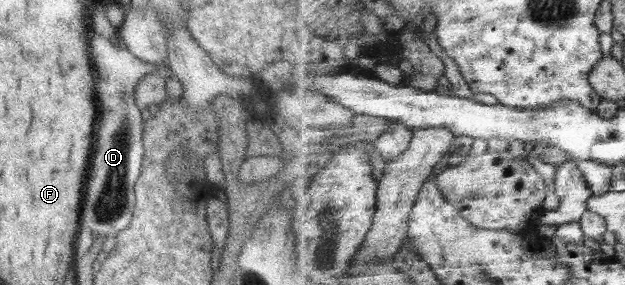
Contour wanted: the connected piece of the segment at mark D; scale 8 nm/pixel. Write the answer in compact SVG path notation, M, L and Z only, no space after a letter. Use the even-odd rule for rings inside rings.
M89 30L89 58L91 58L91 67L93 68L93 76L95 78L95 99L97 100L97 108L99 108L99 124L97 124L97 128L95 128L95 144L93 144L93 158L91 158L91 160L93 160L93 166L91 166L93 176L91 176L91 182L87 182L85 200L83 200L83 206L81 206L81 224L79 225L83 228L87 228L94 236L109 236L109 232L119 232L119 230L123 230L132 218L132 211L134 208L134 185L140 174L142 156L144 153L143 144L141 142L141 124L144 124L144 121L143 118L141 118L141 109L135 105L135 95L133 95L135 91L133 90L135 90L137 82L141 80L141 76L145 76L145 74L165 73L165 77L171 78L172 73L170 69L169 72L167 72L167 70L164 70L159 65L139 60L139 58L133 56L133 54L127 51L123 46L120 48L118 45L110 42L109 39L91 30Z

